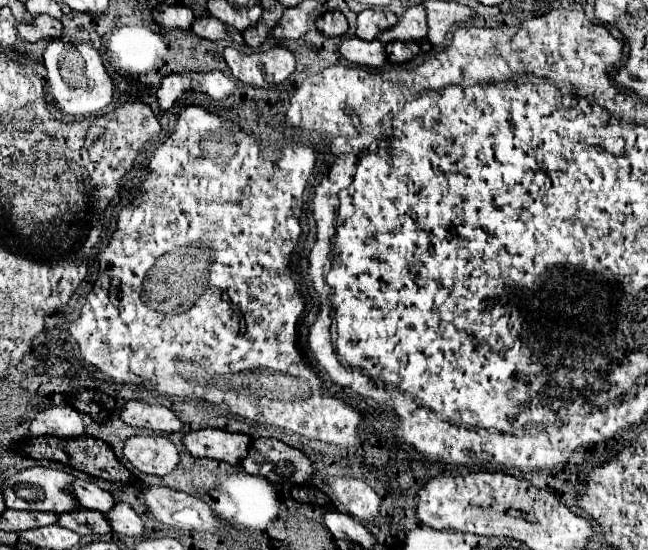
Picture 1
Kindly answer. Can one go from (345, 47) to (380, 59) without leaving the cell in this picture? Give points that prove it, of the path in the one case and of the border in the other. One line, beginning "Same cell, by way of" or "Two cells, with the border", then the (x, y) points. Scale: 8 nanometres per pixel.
Same cell, by way of (378, 59)

